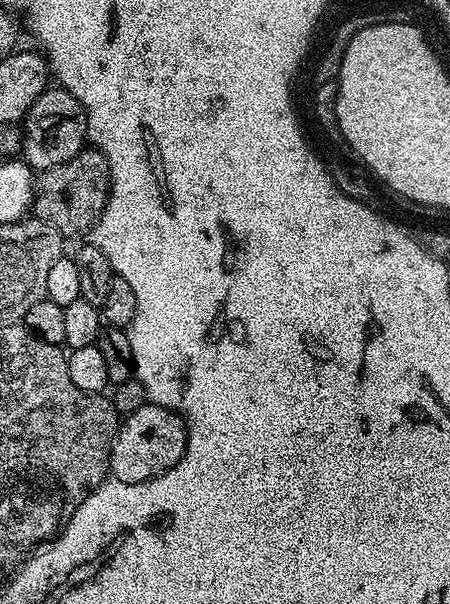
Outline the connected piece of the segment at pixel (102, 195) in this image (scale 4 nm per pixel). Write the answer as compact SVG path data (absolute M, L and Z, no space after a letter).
M88 146L84 151L74 154L74 158L39 173L34 184L31 211L35 219L54 226L61 236L71 238L79 232L87 233L99 220L109 191L108 163L104 153Z

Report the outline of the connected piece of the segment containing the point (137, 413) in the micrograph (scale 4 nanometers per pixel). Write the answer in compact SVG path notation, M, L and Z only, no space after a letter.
M147 403L123 417L116 429L108 466L115 479L141 484L170 470L184 456L187 445L188 427L184 425L184 419L168 408Z

